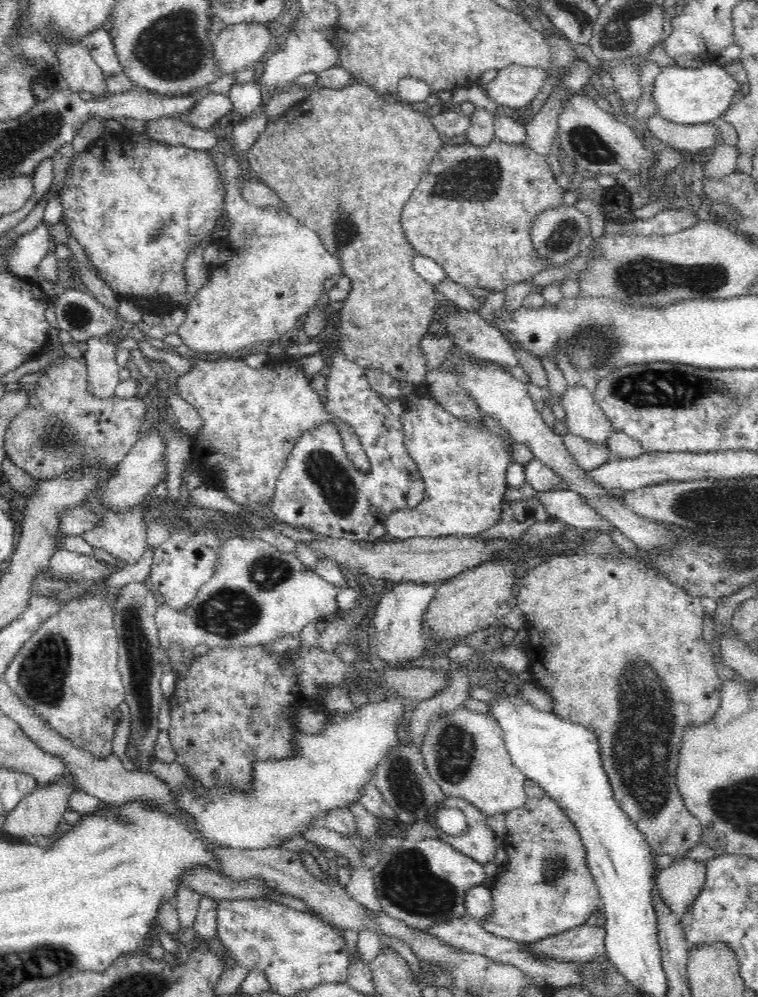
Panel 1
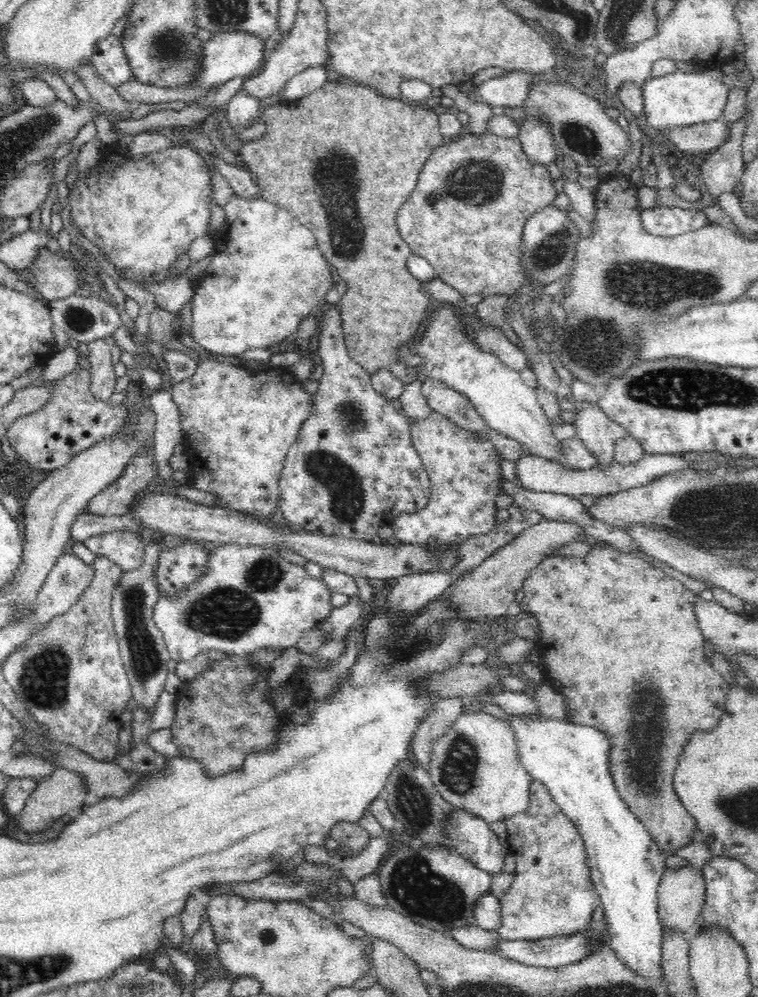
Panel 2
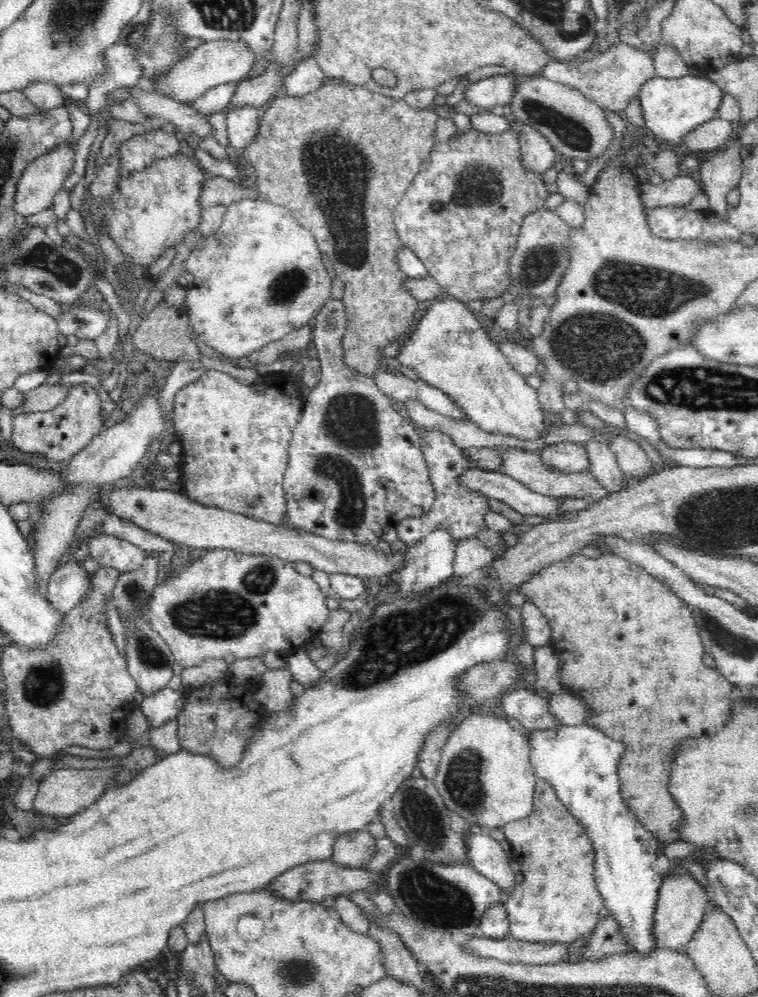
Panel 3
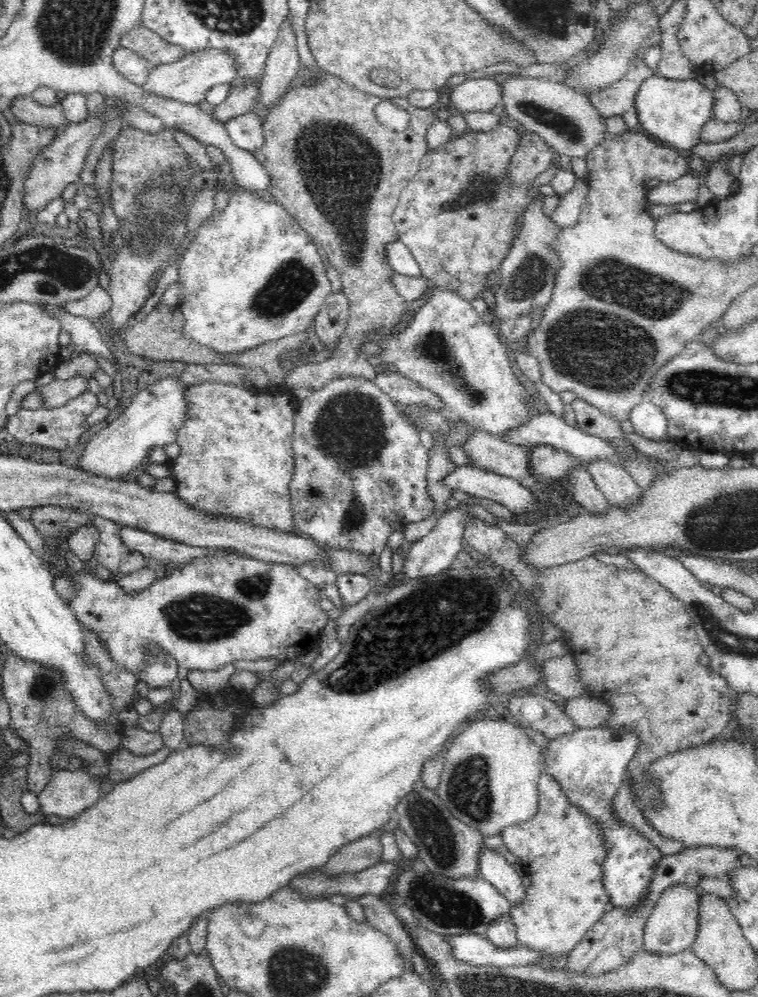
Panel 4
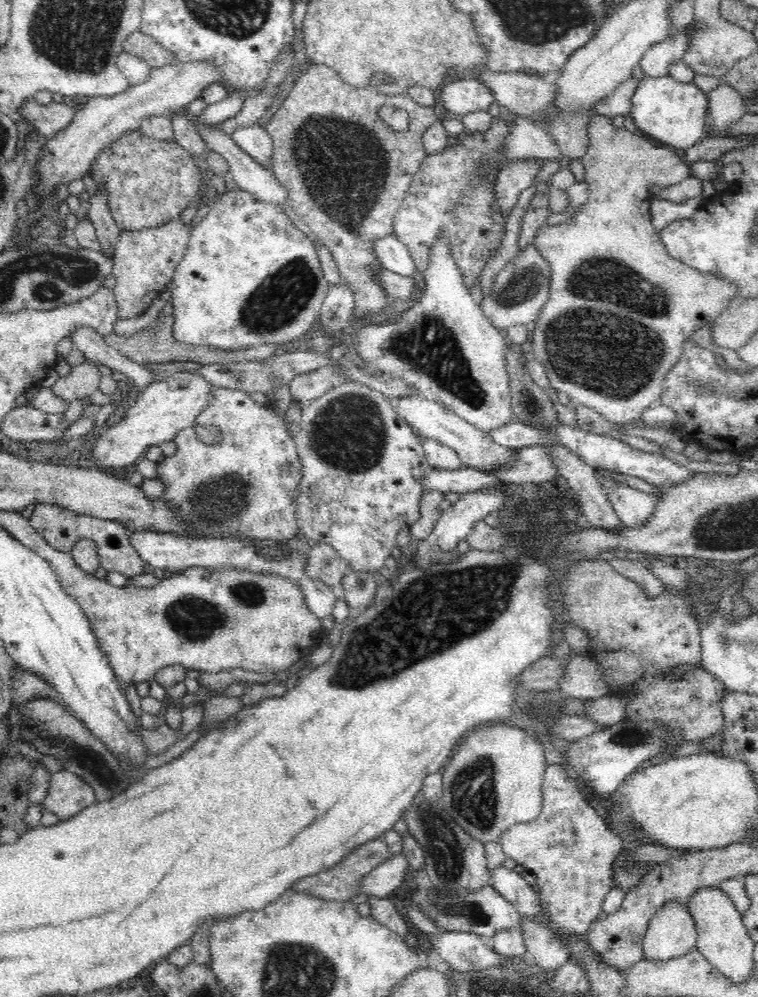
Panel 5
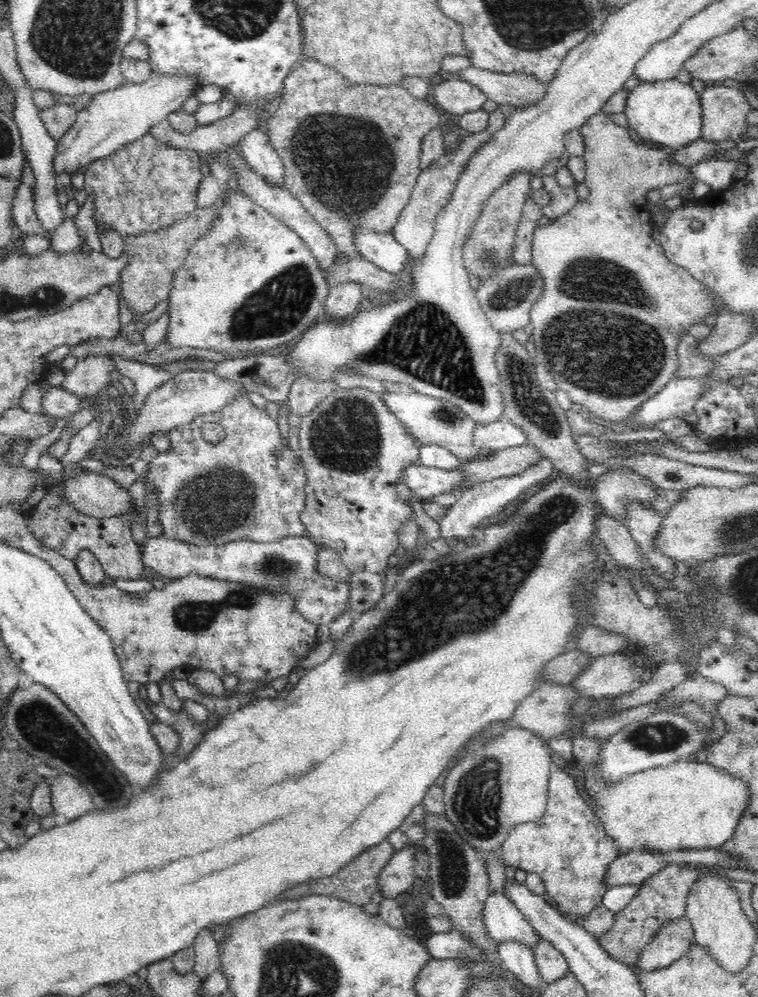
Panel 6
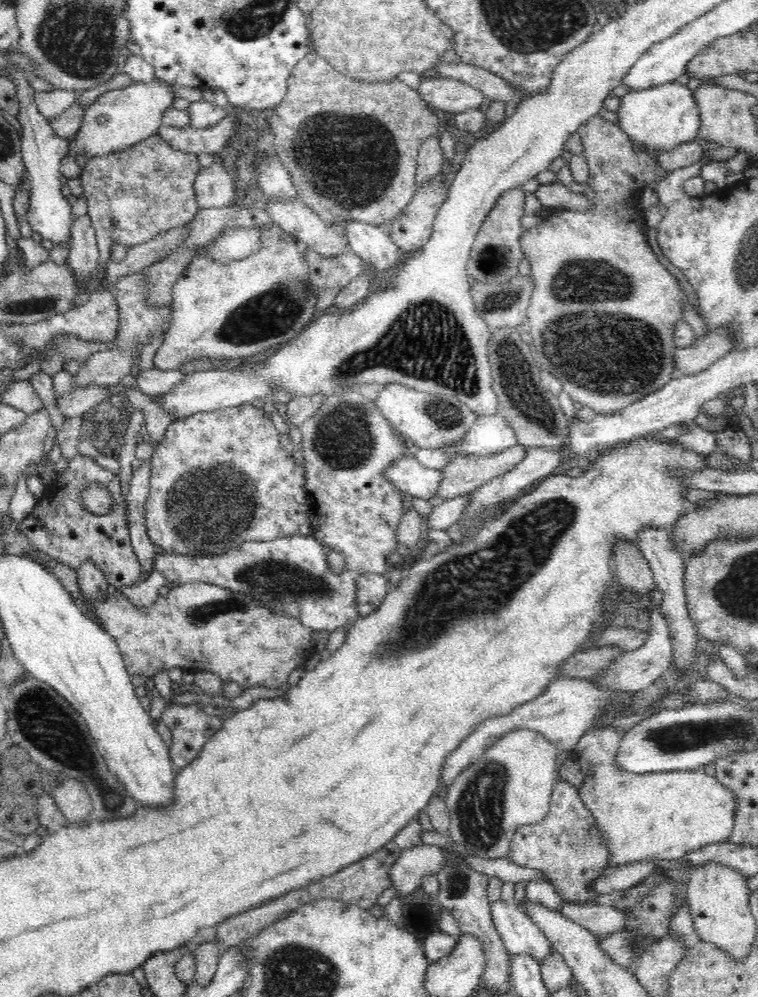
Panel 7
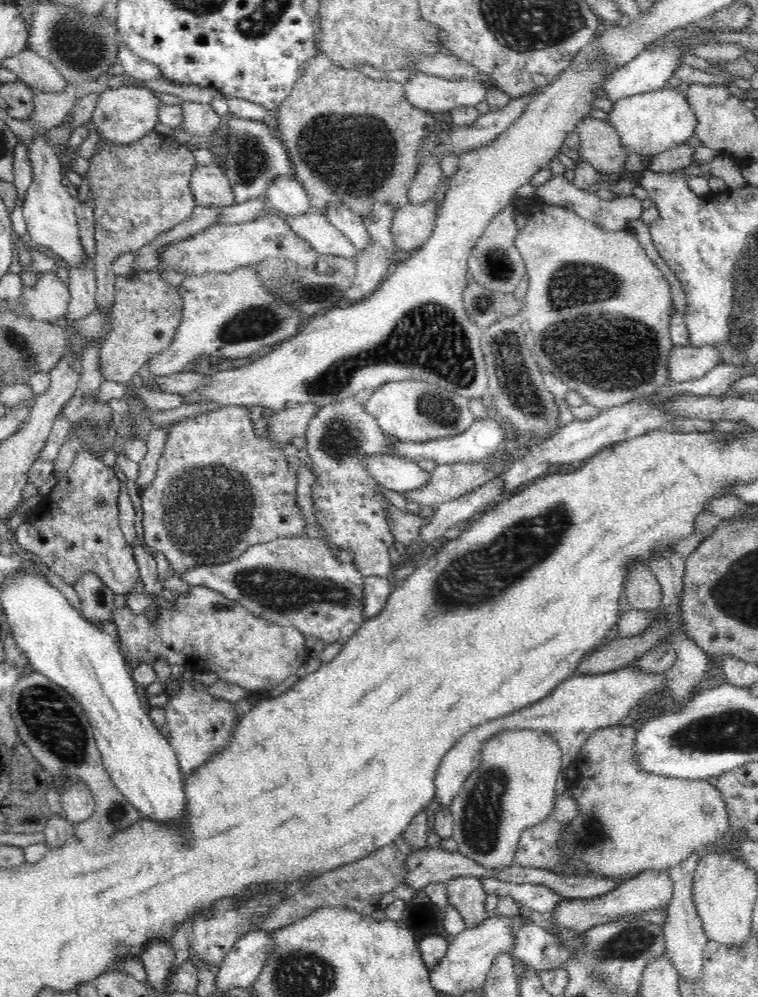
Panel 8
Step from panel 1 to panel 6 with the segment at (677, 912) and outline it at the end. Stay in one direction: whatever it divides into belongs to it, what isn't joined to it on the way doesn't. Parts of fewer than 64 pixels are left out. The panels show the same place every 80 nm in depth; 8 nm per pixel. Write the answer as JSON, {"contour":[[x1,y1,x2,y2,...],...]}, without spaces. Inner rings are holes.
{"contour":[[682,916,666,922,660,932,642,949,636,969,652,972,666,968,682,958,694,943,695,932,689,918]]}

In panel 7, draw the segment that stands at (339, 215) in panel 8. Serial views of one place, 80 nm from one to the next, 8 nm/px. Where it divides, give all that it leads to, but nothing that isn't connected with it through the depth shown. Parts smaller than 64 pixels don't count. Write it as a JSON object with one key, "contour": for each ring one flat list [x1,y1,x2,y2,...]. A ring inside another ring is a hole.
{"contour":[[348,220,344,229,350,250,365,262,372,263,380,273,396,269,406,257,392,242,387,229,356,220]]}

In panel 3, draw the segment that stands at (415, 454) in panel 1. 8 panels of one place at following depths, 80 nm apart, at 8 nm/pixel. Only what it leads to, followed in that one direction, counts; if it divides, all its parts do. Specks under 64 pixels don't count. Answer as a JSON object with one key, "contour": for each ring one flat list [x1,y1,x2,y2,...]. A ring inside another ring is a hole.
{"contour":[[426,429,419,438,435,490,435,500,428,514,420,518,404,518,396,524,398,540,402,540,406,545,413,545,433,530,436,530,437,526,446,525,454,543,458,544,462,539,474,537,480,530,488,529,486,523,484,523,484,515,489,510,486,502,488,497,480,494,477,490,468,490,461,485,461,474,478,467,465,454,465,447,456,446,452,439,440,429]]}

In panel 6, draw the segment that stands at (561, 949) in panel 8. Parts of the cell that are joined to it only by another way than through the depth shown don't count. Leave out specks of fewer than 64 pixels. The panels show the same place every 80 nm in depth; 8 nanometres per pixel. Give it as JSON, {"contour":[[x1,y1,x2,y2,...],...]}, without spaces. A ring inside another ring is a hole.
{"contour":[[502,892,489,893,482,915,488,935,497,943,513,940,532,949,540,940,538,931,534,930,524,918,522,911]]}

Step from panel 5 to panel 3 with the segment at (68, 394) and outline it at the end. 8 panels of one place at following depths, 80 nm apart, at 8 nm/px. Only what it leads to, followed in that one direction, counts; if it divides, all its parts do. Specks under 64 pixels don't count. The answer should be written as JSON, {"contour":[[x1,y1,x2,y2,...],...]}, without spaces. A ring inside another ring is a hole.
{"contour":[[44,381,41,385,24,394,26,395,26,402,20,408,12,408,14,416,28,414,29,412,54,410,55,406,64,402,66,394,70,394,70,388,67,385,47,384]]}

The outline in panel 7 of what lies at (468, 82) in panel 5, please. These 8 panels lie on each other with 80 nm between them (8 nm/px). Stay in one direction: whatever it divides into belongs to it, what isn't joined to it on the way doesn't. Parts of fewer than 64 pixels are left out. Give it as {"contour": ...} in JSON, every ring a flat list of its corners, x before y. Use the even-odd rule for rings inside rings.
{"contour":[[424,77,417,93,440,114,478,108,485,101,481,90,454,79]]}

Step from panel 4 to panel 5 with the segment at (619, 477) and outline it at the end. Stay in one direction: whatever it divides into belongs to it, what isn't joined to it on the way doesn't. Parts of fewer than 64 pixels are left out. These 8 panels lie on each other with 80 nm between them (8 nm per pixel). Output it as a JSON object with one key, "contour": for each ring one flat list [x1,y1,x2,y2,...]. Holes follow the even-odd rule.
{"contour":[[602,478,599,480,616,514,628,528,638,528,654,516,658,494,652,497,650,493,634,489,623,483,606,481]]}

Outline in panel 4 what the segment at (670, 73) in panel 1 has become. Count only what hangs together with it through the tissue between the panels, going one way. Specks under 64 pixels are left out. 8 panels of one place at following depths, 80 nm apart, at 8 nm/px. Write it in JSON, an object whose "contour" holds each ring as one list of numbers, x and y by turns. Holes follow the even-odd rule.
{"contour":[[653,74,642,82,635,98,640,124,650,137,666,142,670,149,691,150,700,141,700,130,712,119,713,90,695,79,668,79]]}

